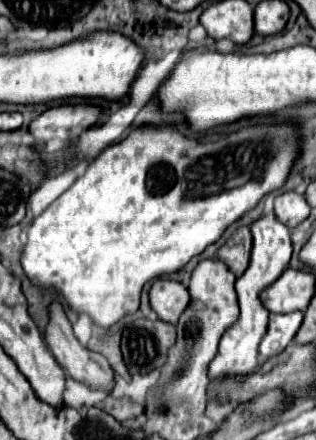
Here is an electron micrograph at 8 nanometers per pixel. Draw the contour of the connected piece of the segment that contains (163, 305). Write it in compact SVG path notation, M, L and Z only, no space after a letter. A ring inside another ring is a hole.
M156 280L150 288L150 306L160 320L176 324L180 314L190 304L190 294L184 284L176 280Z

